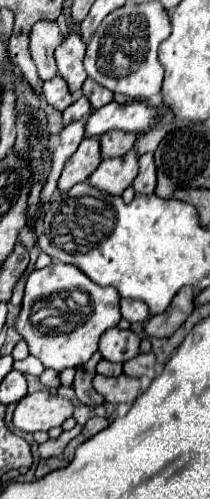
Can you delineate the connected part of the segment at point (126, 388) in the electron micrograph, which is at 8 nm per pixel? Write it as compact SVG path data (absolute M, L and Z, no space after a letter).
M95 375L93 387L109 403L133 403L139 395L139 379L127 375L119 375L119 377Z

